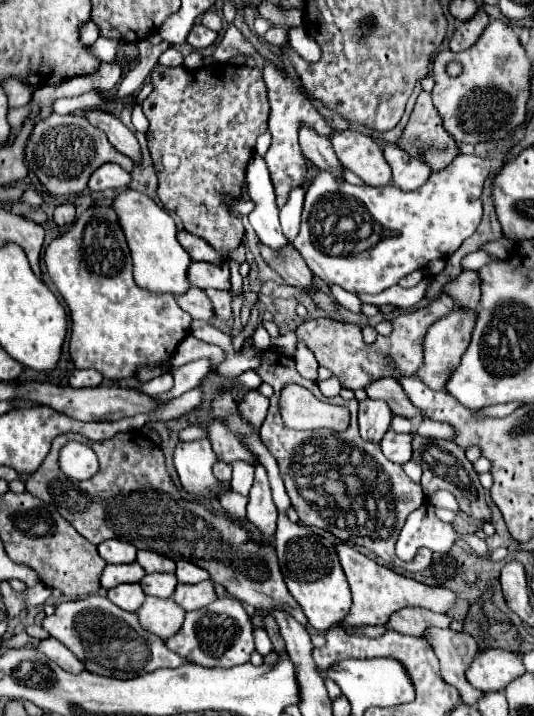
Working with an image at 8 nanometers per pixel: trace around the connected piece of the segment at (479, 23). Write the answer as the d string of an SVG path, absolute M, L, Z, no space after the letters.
M478 9L478 13L474 15L474 19L466 21L466 23L460 23L456 27L456 31L454 31L452 39L450 39L450 49L454 53L470 49L476 43L476 39L480 39L480 35L488 27L488 23L490 23L490 17L486 15L486 11Z

